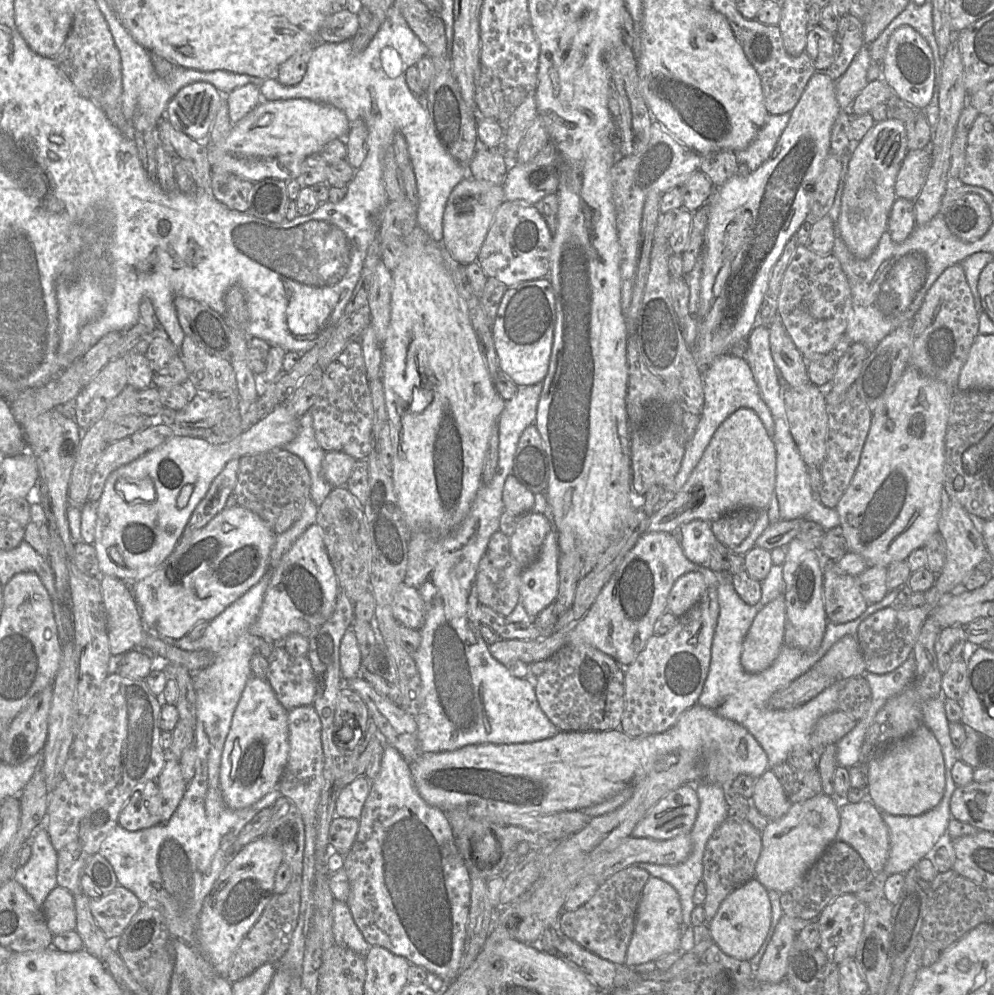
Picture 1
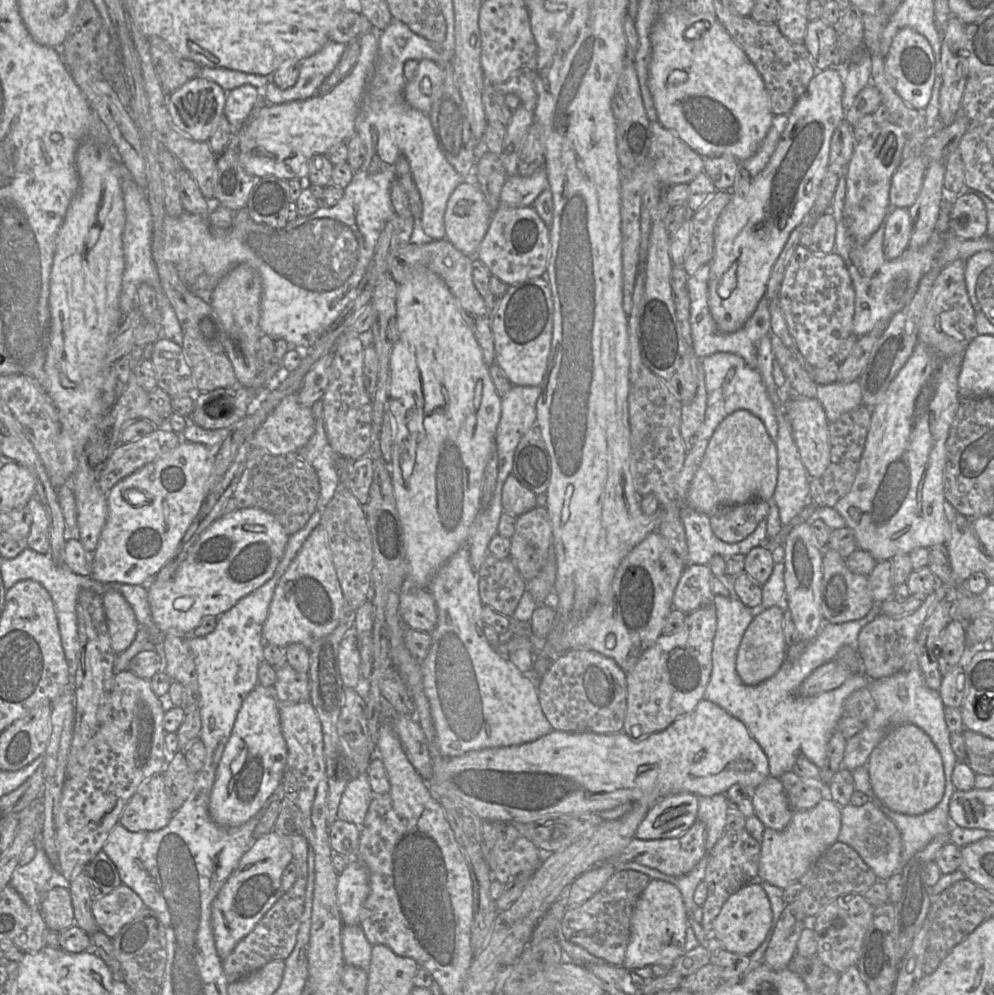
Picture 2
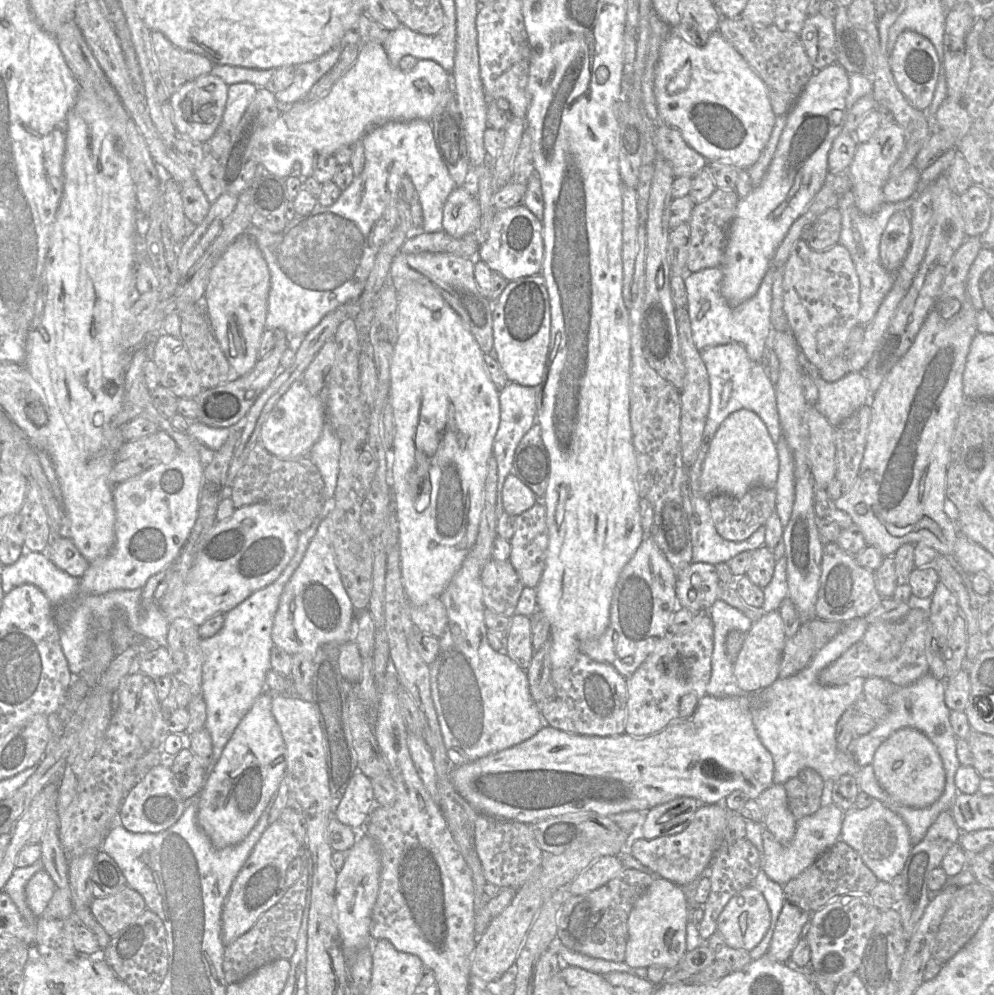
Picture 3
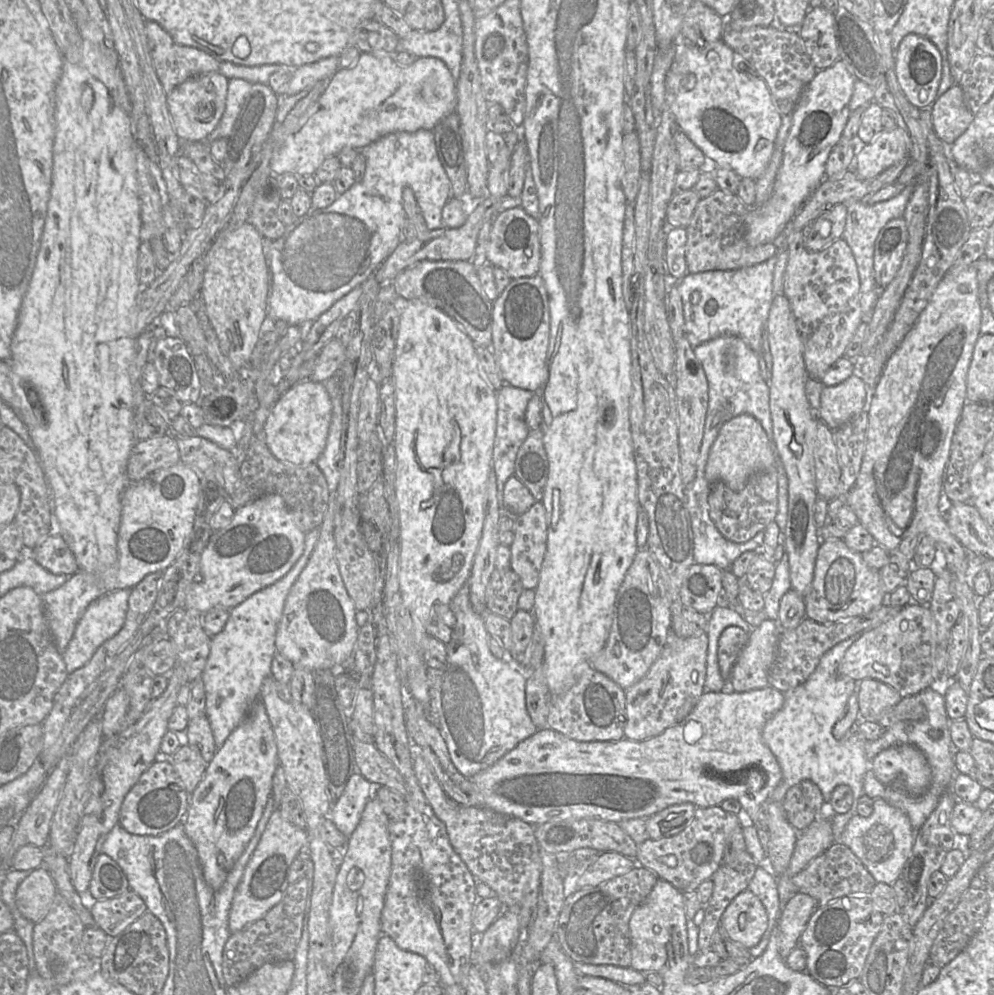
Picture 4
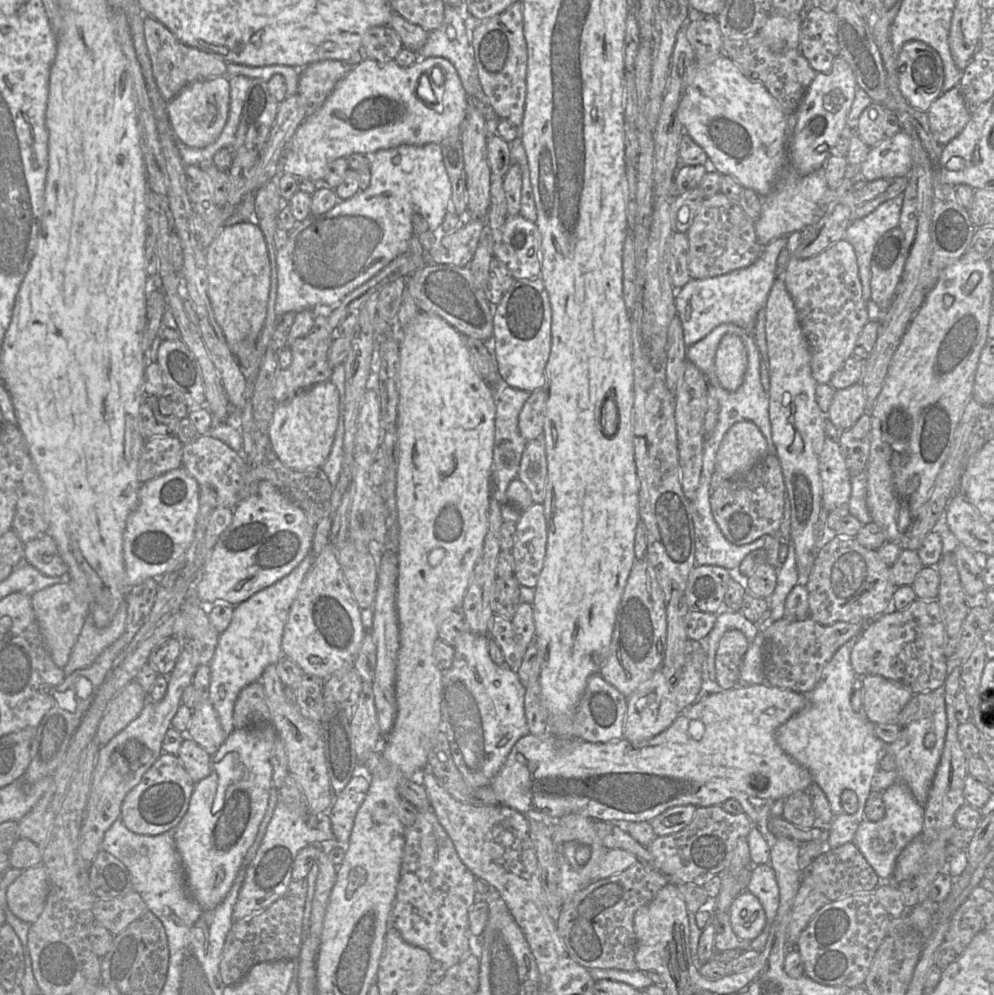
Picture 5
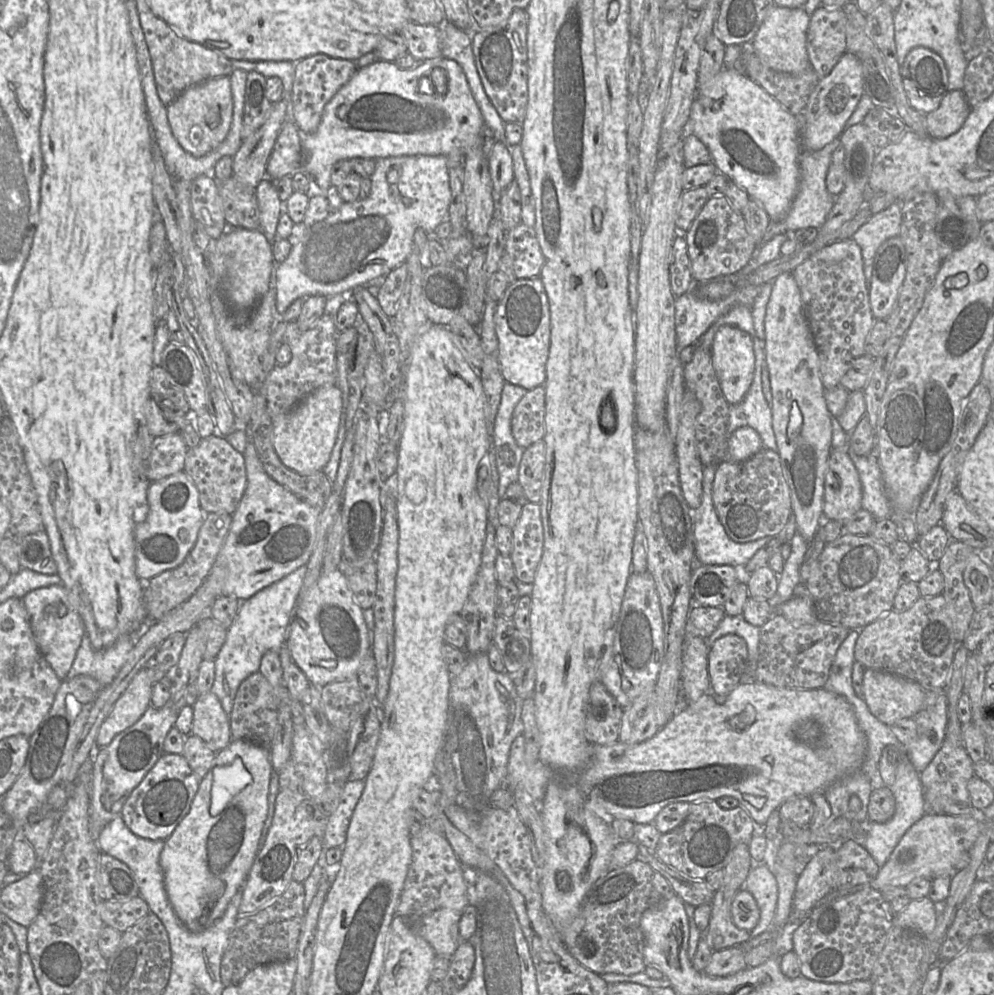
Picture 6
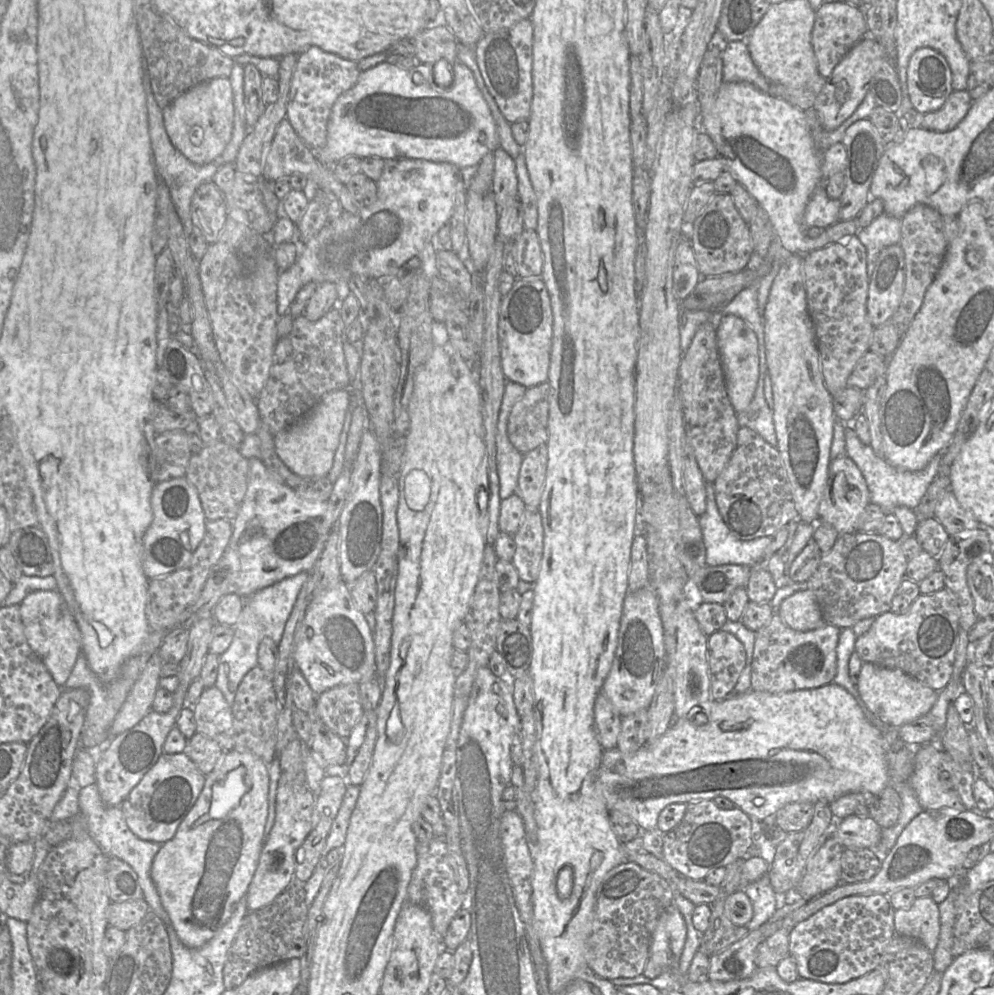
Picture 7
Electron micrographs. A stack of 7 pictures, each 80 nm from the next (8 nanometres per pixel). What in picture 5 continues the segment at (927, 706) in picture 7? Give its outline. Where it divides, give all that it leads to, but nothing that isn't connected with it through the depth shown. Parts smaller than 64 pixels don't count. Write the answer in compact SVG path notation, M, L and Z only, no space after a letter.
M879 675L861 677L862 713L874 724L894 723L913 693Z

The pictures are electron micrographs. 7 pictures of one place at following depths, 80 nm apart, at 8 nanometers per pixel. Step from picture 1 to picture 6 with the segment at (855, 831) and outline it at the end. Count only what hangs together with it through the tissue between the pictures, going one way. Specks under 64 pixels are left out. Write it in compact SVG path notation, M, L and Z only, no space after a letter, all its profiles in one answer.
M910 760L900 761L896 768L895 781L889 789L895 798L895 812L891 819L885 823L859 822L863 824L864 830L862 846L879 867L885 864L906 831L925 814L925 802L920 776Z

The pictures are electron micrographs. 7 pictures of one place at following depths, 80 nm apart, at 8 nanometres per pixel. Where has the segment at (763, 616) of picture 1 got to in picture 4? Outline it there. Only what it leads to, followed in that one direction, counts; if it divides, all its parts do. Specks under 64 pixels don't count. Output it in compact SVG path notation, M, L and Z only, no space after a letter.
M770 619L752 629L728 680L731 690L747 692L769 685L780 632L778 621Z

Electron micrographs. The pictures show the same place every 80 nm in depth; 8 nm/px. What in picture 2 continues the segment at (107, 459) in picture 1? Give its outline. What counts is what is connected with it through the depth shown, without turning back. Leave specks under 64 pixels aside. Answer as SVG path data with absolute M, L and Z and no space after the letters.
M154 430L149 435L133 440L126 444L118 445L108 457L108 460L98 476L100 490L107 494L109 490L120 480L137 471L144 465L156 460L164 453L174 449L180 442L181 435L173 431Z

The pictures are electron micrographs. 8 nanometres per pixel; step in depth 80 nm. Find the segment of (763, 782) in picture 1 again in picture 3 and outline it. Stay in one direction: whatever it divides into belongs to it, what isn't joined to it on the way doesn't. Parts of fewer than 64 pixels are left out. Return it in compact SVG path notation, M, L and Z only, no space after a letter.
M773 783L756 799L763 812L763 826L782 845L788 845L796 832L796 819L792 814L783 784Z

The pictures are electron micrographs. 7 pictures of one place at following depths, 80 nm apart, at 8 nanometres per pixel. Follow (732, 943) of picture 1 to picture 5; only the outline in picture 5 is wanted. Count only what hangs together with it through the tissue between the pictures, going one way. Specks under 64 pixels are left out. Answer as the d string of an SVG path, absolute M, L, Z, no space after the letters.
M748 890L740 893L730 907L730 923L736 936L754 940L766 923L766 914L759 899Z

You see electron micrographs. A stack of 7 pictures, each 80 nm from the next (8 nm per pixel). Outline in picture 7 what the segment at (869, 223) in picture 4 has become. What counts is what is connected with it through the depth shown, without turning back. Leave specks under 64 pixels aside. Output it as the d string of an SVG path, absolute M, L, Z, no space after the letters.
M883 212L869 226L859 228L855 235L866 248L867 275L870 278L879 252L886 246L899 244L901 219Z

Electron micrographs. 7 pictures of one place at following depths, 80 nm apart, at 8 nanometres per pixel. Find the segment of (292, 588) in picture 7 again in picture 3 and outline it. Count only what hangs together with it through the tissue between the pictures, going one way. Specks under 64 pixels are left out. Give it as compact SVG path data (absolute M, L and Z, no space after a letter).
M326 501L322 513L312 525L298 534L296 552L280 576L228 611L225 614L222 628L214 636L201 639L200 645L204 656L201 695L206 703L204 727L210 733L213 751L212 766L210 768L220 758L226 743L254 701L263 691L267 690L265 678L267 672L272 669L270 651L274 645L271 632L280 596L286 583L301 563L320 522L327 516L328 501Z

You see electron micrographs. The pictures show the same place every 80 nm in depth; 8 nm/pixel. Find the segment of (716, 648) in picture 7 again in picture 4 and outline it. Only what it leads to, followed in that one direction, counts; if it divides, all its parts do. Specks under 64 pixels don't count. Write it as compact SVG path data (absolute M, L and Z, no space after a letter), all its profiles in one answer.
M729 626L722 631L719 637L719 669L727 683L734 664L748 641L748 634L738 626Z

